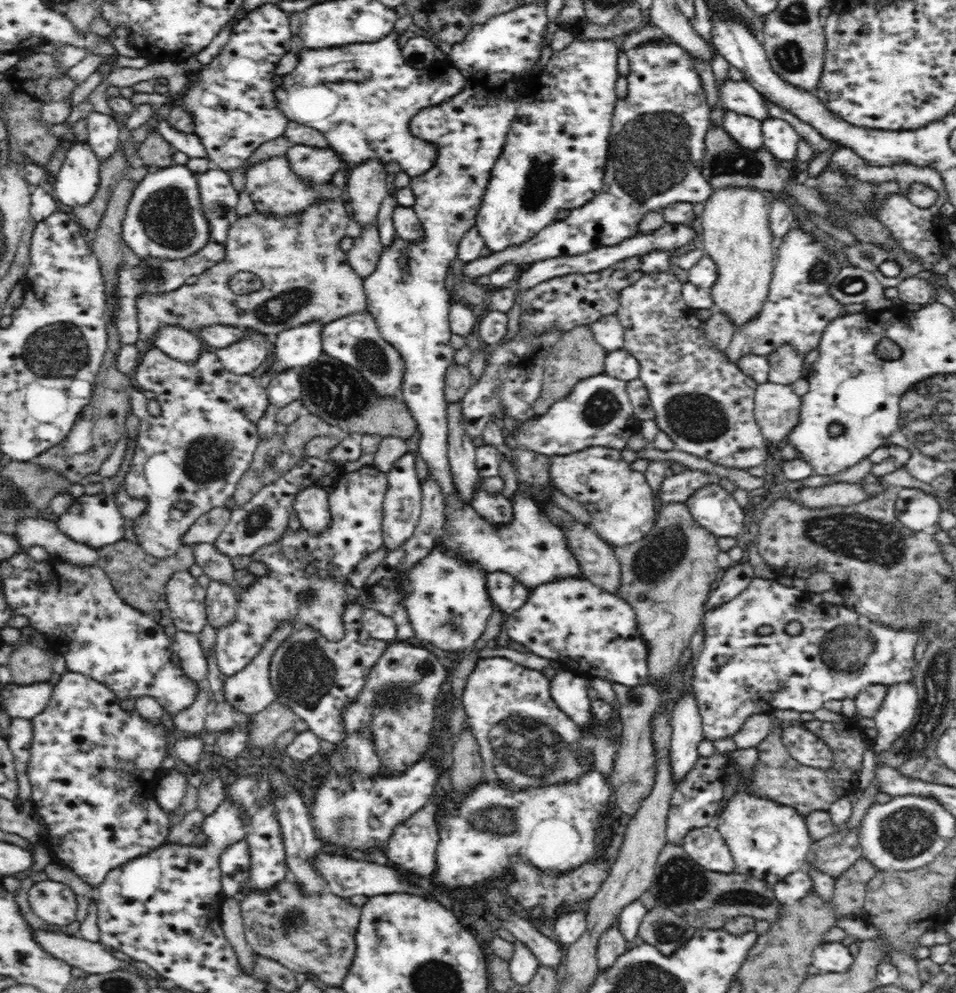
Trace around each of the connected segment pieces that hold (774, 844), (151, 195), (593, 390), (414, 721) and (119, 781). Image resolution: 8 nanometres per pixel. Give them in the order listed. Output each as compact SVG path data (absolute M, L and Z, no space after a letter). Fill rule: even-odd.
M754 767L744 776L747 778L742 781L744 789L727 802L716 824L717 831L734 856L736 873L748 874L770 885L797 871L807 873L807 856L813 840L805 816L795 808L752 793L748 788L754 780Z
M185 165L170 166L151 170L136 186L127 202L121 236L139 258L186 259L202 251L210 242L210 223L199 192L200 175L194 175Z
M604 372L578 382L568 396L554 402L542 416L521 421L519 433L512 436L520 446L553 457L572 455L588 447L622 451L630 436L638 434L640 428L627 393L627 384Z
M394 642L384 650L381 658L378 658L376 666L370 669L369 675L365 678L365 687L355 701L350 701L342 710L344 719L344 731L348 735L371 726L374 739L376 739L376 751L379 759L393 776L400 776L406 772L414 763L417 763L426 750L432 746L432 729L436 712L434 708L440 704L442 684L446 682L448 674L442 662L436 656L424 648L405 647L401 642Z
M67 671L61 675L59 681L55 684L50 702L31 721L33 738L32 746L30 746L31 755L27 764L27 775L32 785L31 800L35 812L39 816L37 822L40 822L40 826L43 826L43 830L45 830L41 844L53 856L54 861L68 867L76 876L80 876L84 882L96 889L113 869L119 868L130 860L147 855L151 850L165 843L168 833L179 821L176 814L166 812L158 804L154 794L155 780L164 776L165 773L160 764L162 764L162 760L168 760L168 756L174 756L173 744L176 744L178 740L176 738L176 725L172 724L172 720L168 720L168 716L156 716L156 720L152 720L152 716L144 716L144 712L140 712L140 708L124 708L119 697L107 685L94 680L90 676Z

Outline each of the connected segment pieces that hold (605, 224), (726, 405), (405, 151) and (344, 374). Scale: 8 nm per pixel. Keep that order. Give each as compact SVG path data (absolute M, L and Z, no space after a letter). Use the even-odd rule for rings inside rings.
M648 41L627 50L626 53L630 66L627 75L628 94L616 102L612 116L612 132L608 140L611 150L607 156L604 188L600 189L596 198L570 211L566 219L550 223L522 247L465 262L462 264L464 276L475 279L484 274L489 275L506 264L529 266L548 258L577 256L596 248L617 246L640 233L639 224L646 212L660 211L672 202L706 202L706 198L712 194L712 188L708 186L708 182L704 182L700 168L705 155L705 137L711 123L711 109L692 57L676 43L666 41Z
M671 272L644 274L621 290L616 315L624 329L623 349L640 365L639 380L648 390L655 422L668 435L676 449L722 466L748 469L767 461L762 428L755 419L755 392L759 382L739 368L727 353L706 337L704 322L695 315L683 297L683 283Z
M392 31L388 36L376 42L346 44L336 47L328 45L324 48L305 47L297 55L297 65L292 72L282 76L282 84L273 89L277 109L289 122L300 123L319 131L328 145L352 169L359 165L378 160L387 165L397 162L404 173L410 177L420 177L436 166L439 146L432 145L415 134L410 133L410 122L421 109L440 105L449 97L462 92L464 75L448 59L434 61L426 68L412 68L398 45L399 34Z
M322 354L318 359L300 368L302 381L301 401L308 413L318 415L324 422L340 427L345 436L359 437L377 434L381 437L398 437L410 441L419 425L414 419L408 404L401 397L382 395L372 389L355 368L340 360Z

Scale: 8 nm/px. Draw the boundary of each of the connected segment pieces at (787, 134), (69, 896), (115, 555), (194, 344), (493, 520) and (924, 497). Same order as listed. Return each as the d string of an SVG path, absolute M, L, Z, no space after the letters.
M768 117L762 121L763 145L778 160L794 160L797 144L801 140L790 123Z
M48 878L35 883L27 894L31 908L42 920L60 927L76 921L76 894L70 886Z
M122 539L114 544L97 549L95 565L109 576L116 593L129 606L140 610L142 613L152 615L156 602L161 595L165 594L166 584L168 584L168 580L174 572L189 570L190 566L196 562L193 552L192 545L185 544L179 547L178 554L168 558L158 558L146 554L138 543Z
M162 325L153 337L153 345L178 361L194 361L203 352L200 338L182 325Z
M481 478L478 480L476 492L472 494L471 505L488 521L488 524L495 524L495 526L508 524L513 516L512 501L506 499L501 493L497 495L487 493L483 489L482 483L483 479Z
M899 488L896 497L896 516L911 531L933 529L938 523L940 504L936 497L915 488Z

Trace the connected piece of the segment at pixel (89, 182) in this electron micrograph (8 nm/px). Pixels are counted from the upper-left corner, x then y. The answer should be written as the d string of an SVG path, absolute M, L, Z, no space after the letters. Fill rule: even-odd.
M74 142L55 180L56 198L66 206L88 204L100 185L100 160L87 143Z

